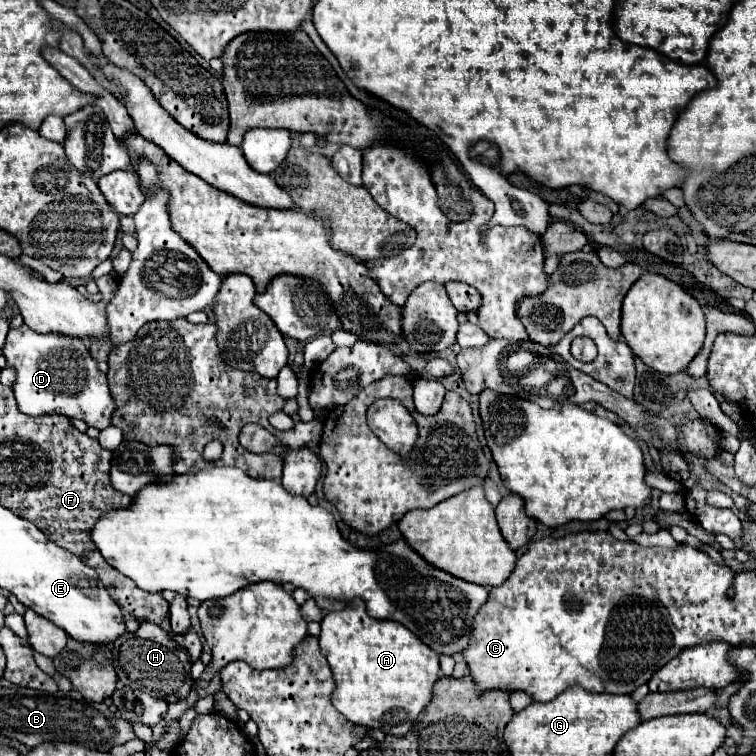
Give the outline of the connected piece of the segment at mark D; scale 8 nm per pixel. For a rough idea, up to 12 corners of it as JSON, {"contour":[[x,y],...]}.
{"contour":[[10,328],[20,412],[98,430],[114,400],[80,338]]}

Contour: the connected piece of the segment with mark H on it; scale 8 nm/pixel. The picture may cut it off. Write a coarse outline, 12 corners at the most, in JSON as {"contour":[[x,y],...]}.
{"contour":[[142,622],[112,644],[118,680],[166,702],[192,690],[190,656]]}

